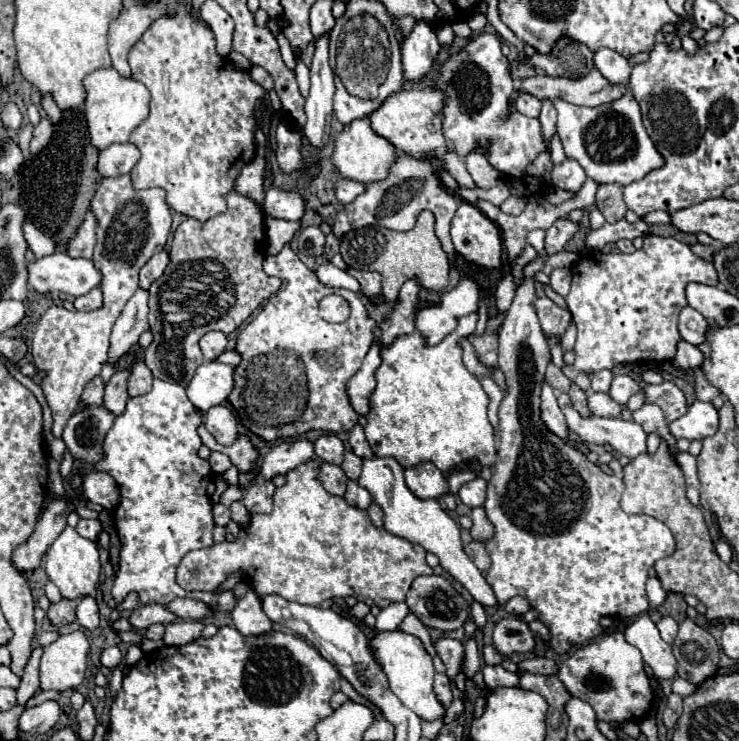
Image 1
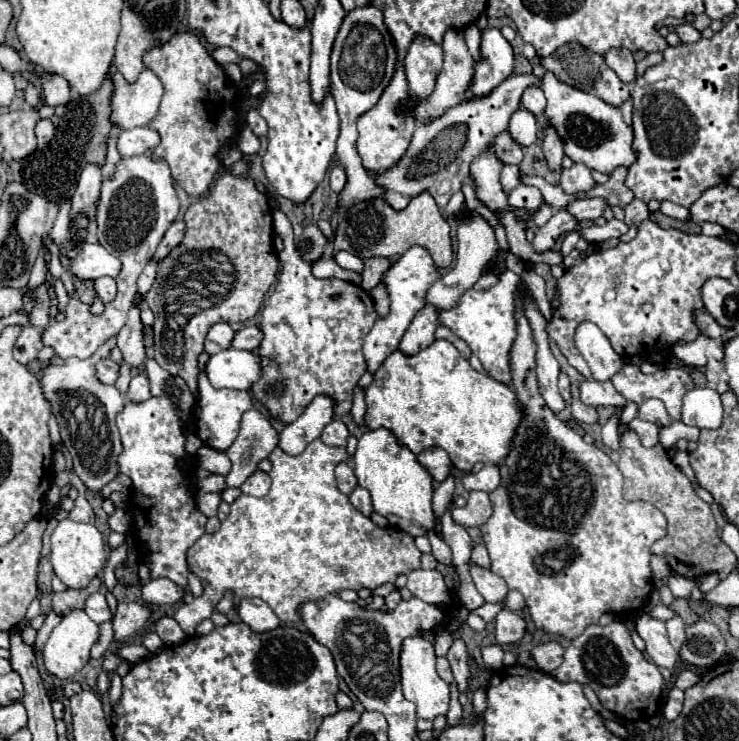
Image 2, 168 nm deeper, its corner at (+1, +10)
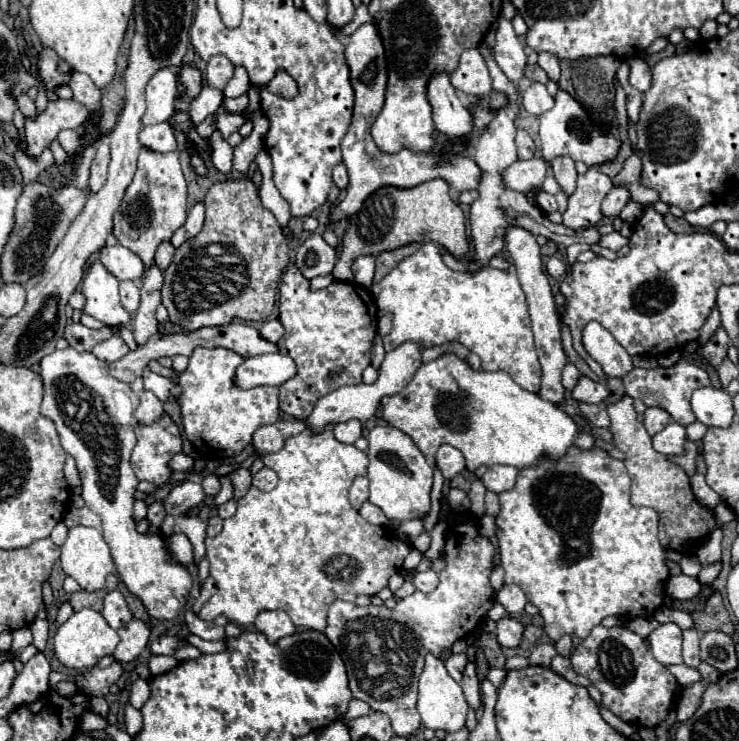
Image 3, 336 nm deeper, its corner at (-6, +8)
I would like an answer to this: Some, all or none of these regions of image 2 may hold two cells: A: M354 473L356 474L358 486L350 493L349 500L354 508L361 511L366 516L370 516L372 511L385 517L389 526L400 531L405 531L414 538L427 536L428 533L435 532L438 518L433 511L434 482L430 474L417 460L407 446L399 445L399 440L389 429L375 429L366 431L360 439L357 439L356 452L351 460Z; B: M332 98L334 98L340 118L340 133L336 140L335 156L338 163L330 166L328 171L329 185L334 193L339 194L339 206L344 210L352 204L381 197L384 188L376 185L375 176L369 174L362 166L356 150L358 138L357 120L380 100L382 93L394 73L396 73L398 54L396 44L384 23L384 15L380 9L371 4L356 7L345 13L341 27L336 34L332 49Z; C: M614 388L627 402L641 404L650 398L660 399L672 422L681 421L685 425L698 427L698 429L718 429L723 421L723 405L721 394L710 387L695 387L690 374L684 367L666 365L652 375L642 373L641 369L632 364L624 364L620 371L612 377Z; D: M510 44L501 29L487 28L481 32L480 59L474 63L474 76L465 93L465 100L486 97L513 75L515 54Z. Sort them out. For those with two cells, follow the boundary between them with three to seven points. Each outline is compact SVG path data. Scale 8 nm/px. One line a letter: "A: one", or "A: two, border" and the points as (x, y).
A: two, border (358, 485), (363, 486), (369, 493), (373, 510)
B: two, border (338, 163), (343, 166), (346, 175), (345, 184), (338, 193)
C: two, border (694, 387), (682, 398), (680, 419)
D: one

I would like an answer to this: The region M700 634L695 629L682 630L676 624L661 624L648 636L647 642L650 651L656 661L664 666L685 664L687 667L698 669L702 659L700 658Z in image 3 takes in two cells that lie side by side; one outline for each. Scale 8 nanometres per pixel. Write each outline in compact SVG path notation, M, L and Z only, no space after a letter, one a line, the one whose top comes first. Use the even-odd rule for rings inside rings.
M661 624L647 639L656 661L664 666L682 664L683 630L676 624Z
M695 629L683 630L682 664L693 669L698 669L700 658L700 634Z

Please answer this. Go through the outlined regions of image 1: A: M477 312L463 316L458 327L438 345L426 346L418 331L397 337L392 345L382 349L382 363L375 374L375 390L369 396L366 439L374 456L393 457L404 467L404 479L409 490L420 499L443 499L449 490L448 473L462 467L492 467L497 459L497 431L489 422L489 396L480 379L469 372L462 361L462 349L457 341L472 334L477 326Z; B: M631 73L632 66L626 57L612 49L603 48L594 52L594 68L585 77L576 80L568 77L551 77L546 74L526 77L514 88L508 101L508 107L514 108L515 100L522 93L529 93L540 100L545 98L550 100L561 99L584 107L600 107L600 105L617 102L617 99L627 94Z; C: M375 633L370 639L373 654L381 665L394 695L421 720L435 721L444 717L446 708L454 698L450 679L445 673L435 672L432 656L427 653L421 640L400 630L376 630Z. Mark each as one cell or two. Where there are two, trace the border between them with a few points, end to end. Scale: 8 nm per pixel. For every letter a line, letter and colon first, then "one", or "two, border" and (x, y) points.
A: two, border (404, 469), (428, 459), (446, 473)
B: two, border (594, 68), (612, 84), (626, 86)
C: two, border (436, 673), (433, 676), (432, 686), (436, 697), (446, 707)

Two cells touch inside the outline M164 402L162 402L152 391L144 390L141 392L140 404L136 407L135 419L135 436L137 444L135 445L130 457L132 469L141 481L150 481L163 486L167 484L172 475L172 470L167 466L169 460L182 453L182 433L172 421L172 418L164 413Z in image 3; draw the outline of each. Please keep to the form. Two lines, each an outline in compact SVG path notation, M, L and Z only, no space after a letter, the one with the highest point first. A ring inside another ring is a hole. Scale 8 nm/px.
M152 391L141 392L140 404L136 407L135 419L137 424L151 425L159 420L164 413L162 402Z
M168 414L151 425L136 424L134 430L137 444L130 462L137 479L157 486L167 484L172 475L167 463L182 453L182 433Z

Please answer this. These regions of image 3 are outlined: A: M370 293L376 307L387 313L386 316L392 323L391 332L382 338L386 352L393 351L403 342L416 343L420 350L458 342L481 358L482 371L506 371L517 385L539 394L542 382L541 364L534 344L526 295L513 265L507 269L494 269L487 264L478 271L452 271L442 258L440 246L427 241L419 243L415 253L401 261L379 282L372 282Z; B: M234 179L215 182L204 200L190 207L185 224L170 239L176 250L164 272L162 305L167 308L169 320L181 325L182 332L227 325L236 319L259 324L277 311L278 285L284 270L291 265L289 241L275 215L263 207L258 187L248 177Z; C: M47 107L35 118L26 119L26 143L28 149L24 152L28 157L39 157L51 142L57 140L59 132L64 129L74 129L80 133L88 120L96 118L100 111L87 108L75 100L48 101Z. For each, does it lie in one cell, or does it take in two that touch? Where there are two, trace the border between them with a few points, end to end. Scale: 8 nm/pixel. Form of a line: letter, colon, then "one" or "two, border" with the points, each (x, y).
A: one
B: two, border (204, 200), (205, 216), (201, 229), (176, 248)
C: one

